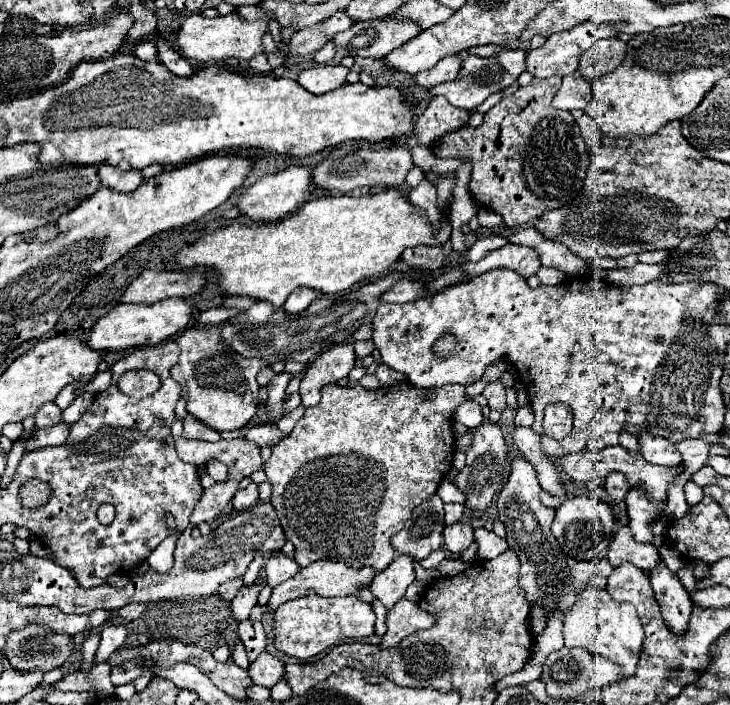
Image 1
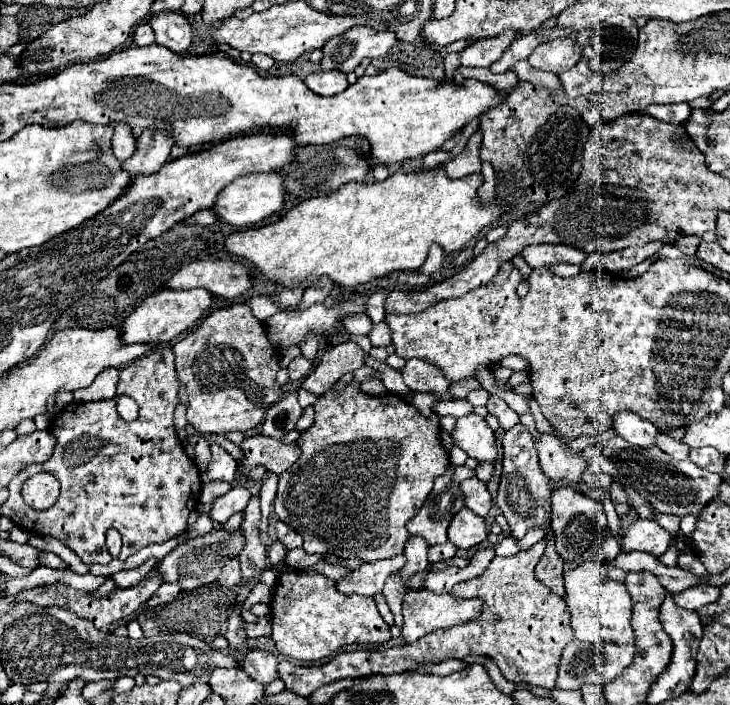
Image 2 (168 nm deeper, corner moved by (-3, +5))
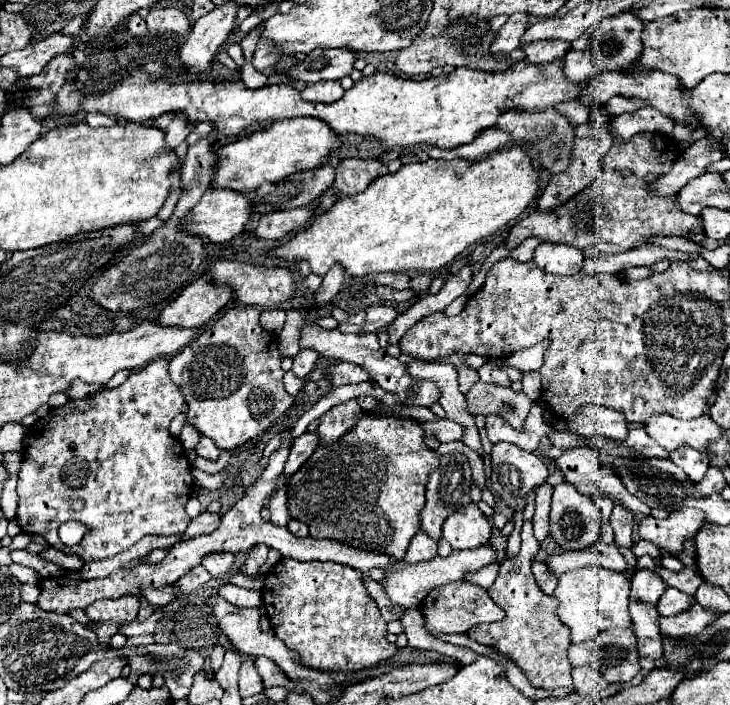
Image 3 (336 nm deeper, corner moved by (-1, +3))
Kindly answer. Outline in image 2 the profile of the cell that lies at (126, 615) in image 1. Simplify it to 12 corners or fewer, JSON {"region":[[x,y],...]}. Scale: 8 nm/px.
{"region":[[164,583],[150,597],[148,607],[174,601],[182,587],[178,583]]}

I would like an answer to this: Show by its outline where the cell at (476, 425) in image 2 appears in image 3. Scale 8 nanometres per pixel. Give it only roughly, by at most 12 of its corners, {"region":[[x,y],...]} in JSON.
{"region":[[448,419],[422,423],[442,443],[460,441],[464,427]]}

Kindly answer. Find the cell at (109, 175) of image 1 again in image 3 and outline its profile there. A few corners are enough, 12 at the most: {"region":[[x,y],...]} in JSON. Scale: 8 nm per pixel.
{"region":[[180,113],[154,121],[164,131],[164,149],[170,153],[192,131]]}

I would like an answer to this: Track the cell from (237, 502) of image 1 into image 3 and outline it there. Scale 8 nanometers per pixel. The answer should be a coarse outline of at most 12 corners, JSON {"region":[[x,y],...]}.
{"region":[[200,513],[182,539],[218,529],[220,513]]}

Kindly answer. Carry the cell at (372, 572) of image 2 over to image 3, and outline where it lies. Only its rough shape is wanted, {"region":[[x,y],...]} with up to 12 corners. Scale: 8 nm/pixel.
{"region":[[488,545],[452,551],[428,563],[384,569],[384,593],[418,607],[432,587],[492,563]]}

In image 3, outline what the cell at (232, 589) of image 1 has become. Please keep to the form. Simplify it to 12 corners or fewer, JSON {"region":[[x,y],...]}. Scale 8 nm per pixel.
{"region":[[208,555],[202,567],[214,579],[226,579],[234,555]]}

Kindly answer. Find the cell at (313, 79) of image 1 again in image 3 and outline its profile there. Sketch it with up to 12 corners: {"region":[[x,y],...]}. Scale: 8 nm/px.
{"region":[[340,81],[310,83],[302,99],[334,103],[344,95]]}

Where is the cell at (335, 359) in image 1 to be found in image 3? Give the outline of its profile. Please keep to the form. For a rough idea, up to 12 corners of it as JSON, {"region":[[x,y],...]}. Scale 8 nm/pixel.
{"region":[[348,361],[330,365],[326,377],[334,387],[370,379]]}

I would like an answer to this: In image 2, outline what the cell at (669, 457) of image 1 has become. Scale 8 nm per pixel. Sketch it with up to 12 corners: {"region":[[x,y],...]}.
{"region":[[630,411],[612,417],[618,437],[654,447],[658,429]]}

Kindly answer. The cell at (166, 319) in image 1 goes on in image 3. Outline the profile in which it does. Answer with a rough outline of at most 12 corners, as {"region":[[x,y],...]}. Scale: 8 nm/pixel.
{"region":[[208,275],[168,303],[156,323],[200,329],[232,299]]}

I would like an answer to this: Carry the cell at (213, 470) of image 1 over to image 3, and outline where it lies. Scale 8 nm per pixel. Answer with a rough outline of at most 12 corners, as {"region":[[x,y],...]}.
{"region":[[208,437],[196,445],[196,453],[204,459],[218,461],[220,449]]}

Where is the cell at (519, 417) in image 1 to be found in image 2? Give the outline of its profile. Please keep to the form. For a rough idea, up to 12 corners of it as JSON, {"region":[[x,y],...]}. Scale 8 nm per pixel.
{"region":[[524,425],[502,437],[498,507],[512,537],[550,531],[550,479]]}

